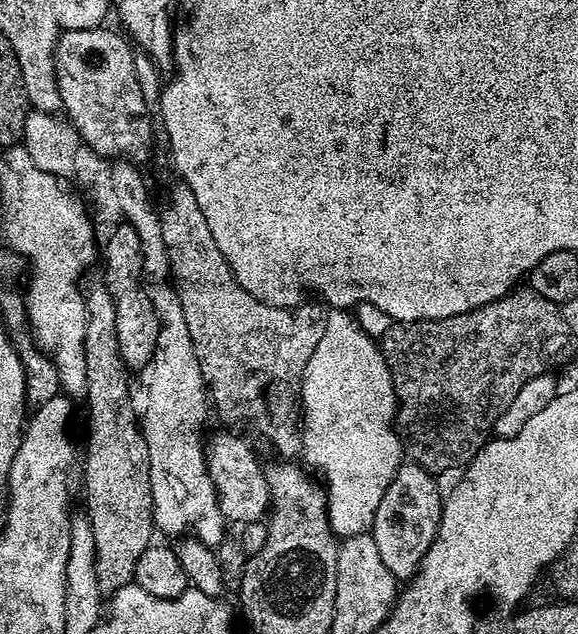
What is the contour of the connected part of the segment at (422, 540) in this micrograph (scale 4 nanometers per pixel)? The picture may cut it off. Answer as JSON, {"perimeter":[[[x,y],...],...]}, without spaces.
{"perimeter":[[[404,462],[393,474],[393,480],[385,490],[385,498],[381,498],[381,506],[377,506],[375,523],[371,525],[369,533],[376,540],[381,559],[396,581],[405,582],[411,578],[435,541],[445,499],[444,493],[439,493],[435,480],[436,477],[420,464]]]}

